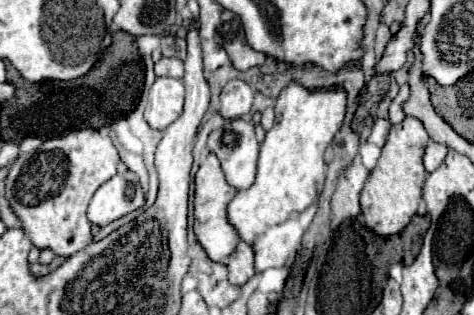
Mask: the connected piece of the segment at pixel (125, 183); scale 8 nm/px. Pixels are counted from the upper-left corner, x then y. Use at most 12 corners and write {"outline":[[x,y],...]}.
{"outline":[[131,170],[93,194],[87,218],[105,226],[141,208],[145,194]]}

